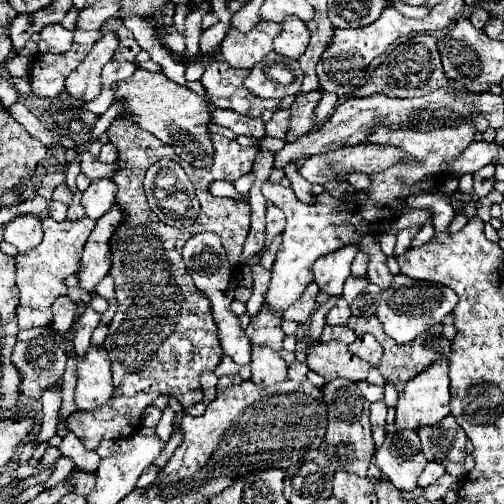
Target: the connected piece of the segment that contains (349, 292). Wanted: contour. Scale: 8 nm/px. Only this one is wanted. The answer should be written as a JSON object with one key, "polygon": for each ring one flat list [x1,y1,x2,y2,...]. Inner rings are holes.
{"polygon":[[349,276,347,278,347,282,345,282,345,288,343,288,343,298,347,300,347,302,353,302,361,292,363,292,363,288,369,284,369,280,367,280,367,276,363,276,363,278,357,278,357,276]]}

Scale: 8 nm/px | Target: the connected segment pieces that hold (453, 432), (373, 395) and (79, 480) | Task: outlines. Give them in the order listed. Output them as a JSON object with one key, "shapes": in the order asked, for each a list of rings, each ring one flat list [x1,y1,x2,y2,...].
{"shapes":[[[451,414,445,416,441,422,437,422,437,426,421,426,417,434,421,438,427,462,441,462,447,474,463,478,467,436]],[[357,382,361,386,361,392,363,396,369,400,369,402,379,402,383,400,383,386,373,386,369,382]],[[73,472,69,476,69,482,75,486,75,494,81,494,81,496,87,496,89,490,93,490,95,486,95,474,85,474,85,472]]]}

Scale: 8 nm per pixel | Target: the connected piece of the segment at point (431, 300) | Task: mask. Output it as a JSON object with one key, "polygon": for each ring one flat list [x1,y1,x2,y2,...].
{"polygon":[[397,274,391,288,383,292,381,304,377,306,377,318,385,326,387,336,391,336,399,344,405,344,405,342,411,342,421,332,425,332,429,326,439,324,447,314,451,314,457,302,459,302,457,294,447,286]]}

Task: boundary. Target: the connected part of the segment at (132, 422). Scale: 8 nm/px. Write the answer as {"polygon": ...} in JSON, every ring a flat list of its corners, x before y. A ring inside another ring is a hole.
{"polygon":[[117,120,111,124,111,128,107,130,107,136,113,144,117,144,119,150,119,162,121,168,111,176,111,180,117,184,119,192,117,192,117,204,125,206,125,210,129,212,129,218,125,218,125,222,121,222,115,230,113,242,111,242,111,250,113,250,113,266,111,266,111,276,115,280,115,298,117,298,117,312,109,324,109,334,103,342,109,358,111,358,111,378,113,378,113,396,109,398,109,402,97,410,91,412,73,412,67,418,67,428,83,442,83,446,87,450,95,450,99,446,101,440,119,440,119,438,127,438,129,434,139,432,141,428,141,414,143,410,161,394,173,396,181,402,183,408,189,408,197,402,201,402,203,392,201,392,201,384,199,384,199,376,201,372,213,372,217,368,217,364,221,362,221,346,217,342,217,324,213,322,213,314,211,314,211,306,209,300,205,298,205,294,201,294,201,290,193,284,193,280,189,278,189,274,185,272,183,266,183,258,181,258,181,250,185,246,185,242,193,236,199,234,203,230,211,230,217,232,223,242,225,242,225,250,229,256,231,266,239,266,241,260,241,252,243,252,243,244,247,240,247,232,249,232,249,214,251,208,247,202,239,202,239,200,231,200,231,198,215,198,209,192,209,184,215,180,237,180,241,178,245,172,251,172,251,166,259,154,259,148,251,146,251,148,243,148,239,146,235,140,229,140,221,134,213,134,213,160,215,162,208,168,191,168,191,164,183,162,177,154,173,154,173,150,163,144,161,140,153,138,149,132,137,128,131,120],[168,158,181,164,181,168,185,170,185,174,189,176,189,180,193,182,197,194,199,188,205,190,203,192,203,206,199,212,199,218,187,226,185,230,175,228,175,226,165,226,165,222,161,222,161,218,157,218,157,214,153,214,145,190,143,190,143,178,145,178,145,170,151,166,151,162,159,159]]}

